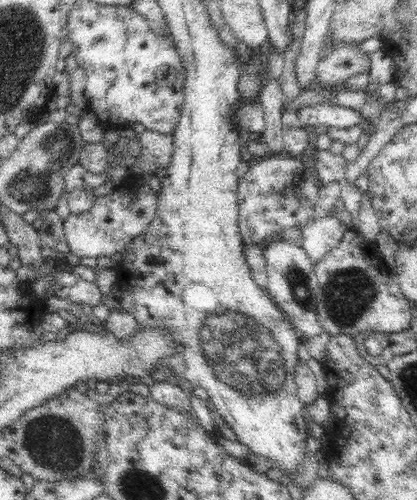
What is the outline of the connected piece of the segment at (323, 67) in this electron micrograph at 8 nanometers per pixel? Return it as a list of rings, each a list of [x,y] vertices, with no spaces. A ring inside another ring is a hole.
[[[358,43],[341,45],[337,48],[327,50],[327,56],[323,57],[316,68],[316,78],[322,86],[333,86],[333,84],[340,83],[350,76],[369,71],[370,56],[358,48]]]

